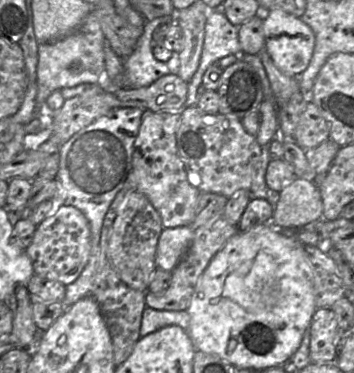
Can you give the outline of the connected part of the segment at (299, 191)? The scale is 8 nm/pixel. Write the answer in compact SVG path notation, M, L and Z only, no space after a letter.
M296 177L278 193L273 210L273 223L283 229L298 229L323 219L319 188L310 177Z

